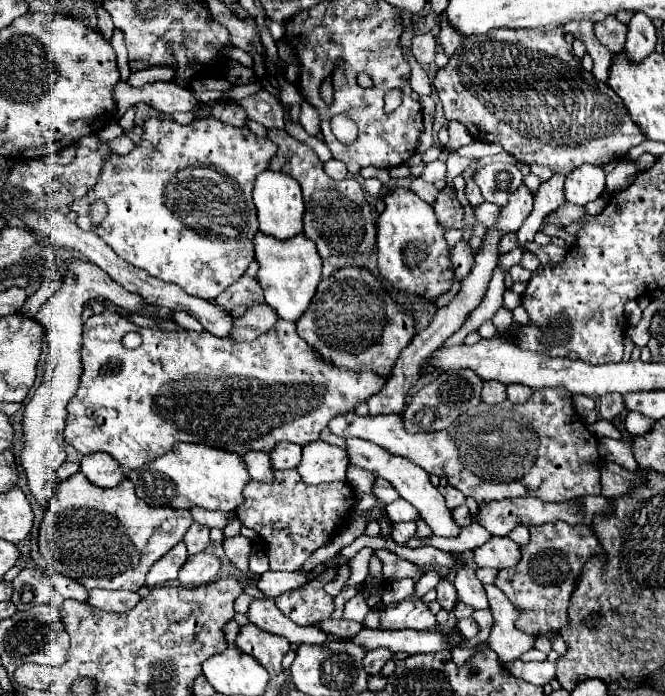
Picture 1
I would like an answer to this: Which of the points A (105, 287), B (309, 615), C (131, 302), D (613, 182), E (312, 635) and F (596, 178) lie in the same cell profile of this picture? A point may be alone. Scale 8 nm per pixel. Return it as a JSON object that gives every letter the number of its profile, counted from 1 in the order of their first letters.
{"A":1,"B":2,"C":1,"D":3,"E":4,"F":5}

